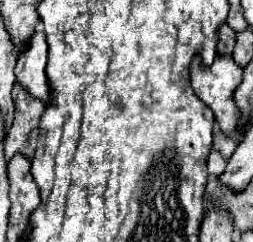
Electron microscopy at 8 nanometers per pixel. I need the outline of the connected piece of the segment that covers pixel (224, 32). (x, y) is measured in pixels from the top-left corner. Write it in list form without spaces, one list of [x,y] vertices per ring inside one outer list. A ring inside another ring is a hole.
[[[226,23],[220,25],[220,29],[218,29],[218,53],[230,53],[234,47],[234,39],[236,39],[236,33]]]

